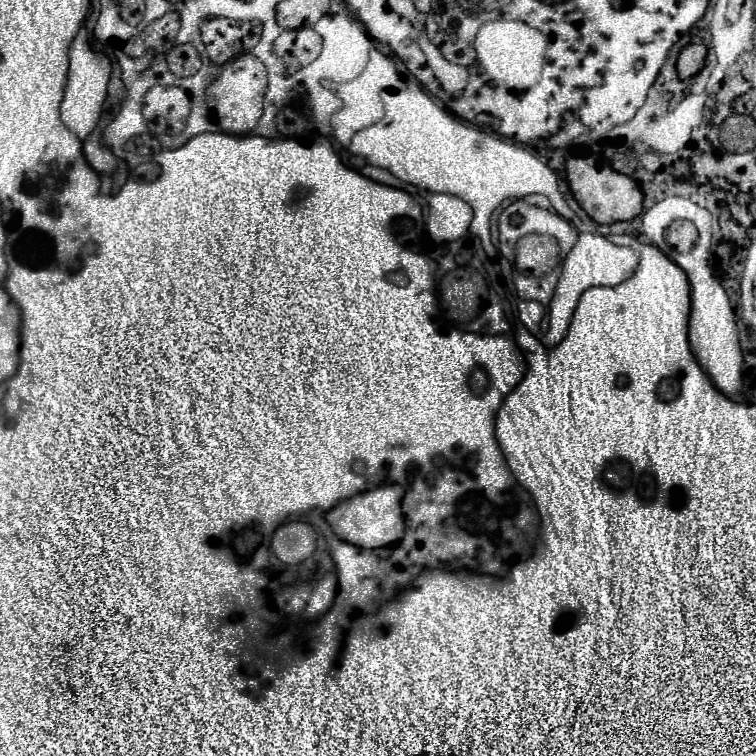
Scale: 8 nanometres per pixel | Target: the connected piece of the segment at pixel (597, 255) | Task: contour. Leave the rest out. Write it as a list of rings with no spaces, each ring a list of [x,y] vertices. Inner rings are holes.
[[[580,234],[578,242],[574,244],[574,248],[568,252],[568,256],[564,260],[562,276],[558,280],[554,298],[548,306],[550,320],[548,334],[542,340],[544,346],[552,348],[552,346],[562,342],[562,338],[568,332],[574,308],[578,304],[578,298],[586,288],[590,288],[590,286],[616,286],[634,274],[636,264],[638,264],[638,252],[636,250],[624,248],[624,246],[614,246],[604,236]]]

